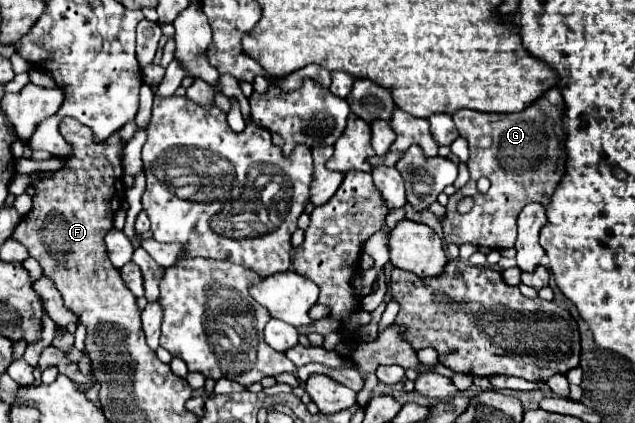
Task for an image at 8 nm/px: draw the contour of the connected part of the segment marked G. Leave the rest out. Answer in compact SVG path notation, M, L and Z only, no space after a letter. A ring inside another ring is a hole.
M557 87L549 89L521 113L503 115L459 109L453 115L459 135L469 143L467 167L471 181L453 197L449 197L447 217L441 219L445 243L471 243L491 249L507 249L515 245L517 215L521 209L527 203L541 203L545 207L551 201L561 177L565 175L565 135L561 129L561 115L563 97ZM481 175L491 181L491 189L487 193L479 193L475 187ZM463 197L471 197L475 201L469 213L457 211L457 203Z

